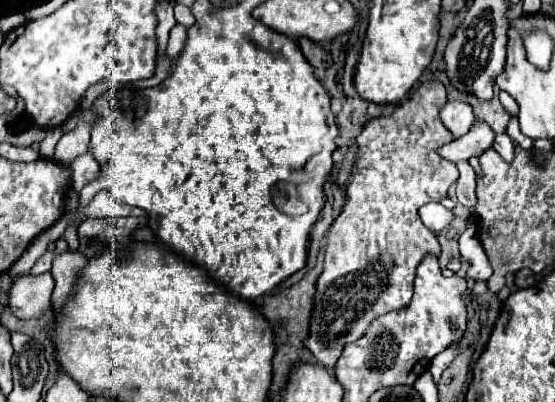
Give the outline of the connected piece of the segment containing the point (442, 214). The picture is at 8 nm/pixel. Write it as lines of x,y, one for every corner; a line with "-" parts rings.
441,203
423,205
423,207
419,209
419,215
421,215
421,221
423,221
431,231
437,231
437,233
445,231
445,229
451,225
451,221
455,219
455,215
453,215
449,209
445,209

